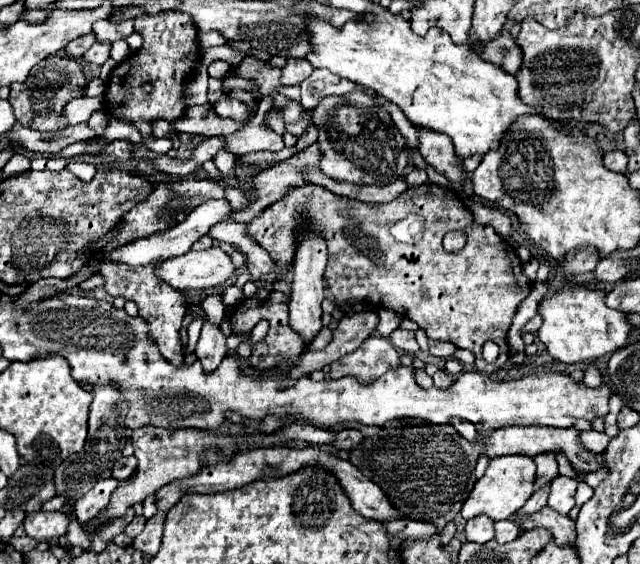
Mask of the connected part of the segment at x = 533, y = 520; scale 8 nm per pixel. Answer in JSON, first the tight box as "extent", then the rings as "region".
{"extent":[522,506,576,546],"region":[[[548,506],[544,510],[540,510],[534,516],[526,516],[522,520],[522,526],[526,530],[534,530],[534,528],[546,528],[552,532],[554,542],[558,546],[576,546],[576,528],[574,522],[568,516],[556,514],[554,510],[548,510]]]}

